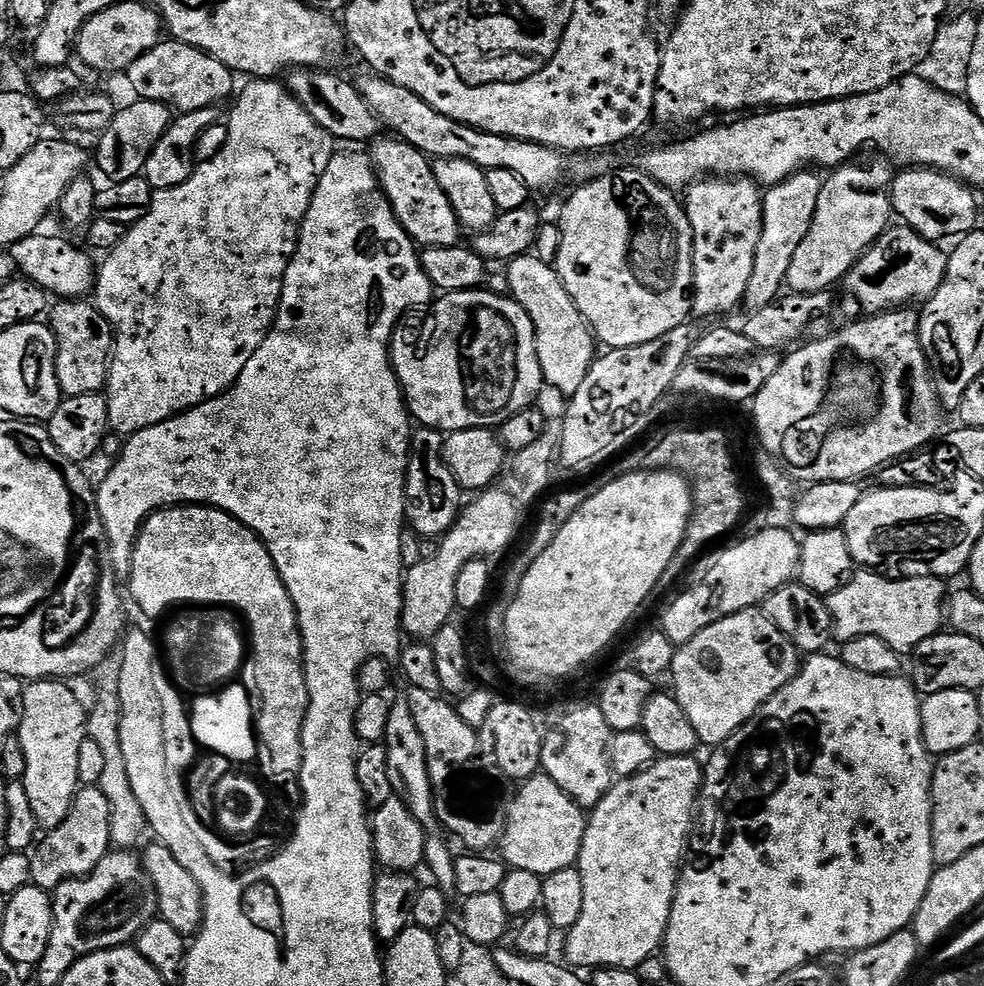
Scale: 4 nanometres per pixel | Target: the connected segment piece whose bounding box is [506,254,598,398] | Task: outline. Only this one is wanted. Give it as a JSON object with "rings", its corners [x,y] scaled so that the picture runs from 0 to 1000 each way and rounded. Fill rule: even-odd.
{"rings":[[[545,259],[528,260],[519,265],[514,277],[518,284],[519,303],[539,318],[539,327],[545,336],[547,367],[551,371],[554,390],[558,395],[566,394],[573,404],[580,404],[587,391],[596,387],[596,379],[608,360],[608,346],[598,326],[587,314],[583,302],[579,302],[564,271],[551,266]]]}

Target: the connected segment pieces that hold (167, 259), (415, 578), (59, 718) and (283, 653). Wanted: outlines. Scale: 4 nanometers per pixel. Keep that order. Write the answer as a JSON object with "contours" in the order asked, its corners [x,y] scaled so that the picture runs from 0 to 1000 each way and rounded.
{"contours":[[[[256,79],[252,86],[239,98],[240,106],[230,120],[232,139],[229,147],[222,152],[217,160],[205,163],[196,169],[193,181],[185,185],[185,189],[161,191],[155,194],[150,216],[139,227],[127,234],[124,242],[115,249],[114,255],[105,261],[106,269],[100,272],[96,307],[101,316],[107,320],[114,332],[116,356],[114,368],[110,370],[110,387],[108,405],[110,408],[110,432],[115,439],[123,438],[123,443],[135,442],[138,438],[148,436],[152,432],[161,432],[161,428],[169,428],[173,424],[199,414],[208,406],[215,406],[236,392],[237,387],[246,379],[250,367],[258,363],[258,355],[266,351],[266,347],[276,335],[280,325],[280,315],[285,309],[285,299],[289,289],[289,279],[293,268],[301,256],[301,246],[305,240],[305,230],[311,221],[311,213],[315,213],[315,205],[319,201],[319,193],[331,176],[331,168],[335,168],[335,160],[339,157],[337,137],[303,104],[288,84],[276,79]]],[[[501,493],[489,498],[483,505],[477,506],[480,508],[477,511],[475,508],[468,514],[467,522],[463,524],[463,531],[456,540],[446,545],[443,560],[439,564],[424,567],[424,572],[420,576],[418,573],[411,580],[411,618],[407,628],[410,640],[414,644],[415,641],[419,644],[416,646],[427,651],[438,650],[439,646],[445,643],[445,639],[449,639],[449,635],[453,635],[460,628],[459,621],[464,620],[461,594],[465,594],[465,582],[470,582],[470,574],[485,566],[500,566],[503,560],[510,559],[523,546],[524,534],[528,531],[528,519],[524,516],[525,504],[521,500],[520,503],[516,499],[511,499],[508,493]]],[[[57,688],[34,690],[25,697],[22,707],[24,722],[18,726],[18,749],[24,766],[23,793],[26,805],[30,809],[30,822],[35,822],[35,830],[42,841],[58,840],[71,826],[73,811],[82,798],[79,785],[79,767],[83,753],[87,747],[87,718],[73,703],[68,693]]],[[[206,510],[181,511],[174,515],[165,515],[161,519],[155,519],[149,527],[142,533],[142,540],[138,543],[138,553],[134,559],[134,577],[128,581],[130,588],[130,600],[134,603],[134,609],[150,625],[166,626],[174,613],[208,613],[214,615],[218,609],[232,609],[239,613],[244,613],[252,624],[256,626],[257,640],[260,644],[260,669],[258,669],[258,686],[254,692],[250,692],[250,700],[253,702],[253,708],[256,711],[256,720],[258,723],[259,745],[264,752],[264,782],[268,784],[273,793],[279,791],[293,791],[304,788],[305,778],[309,762],[307,761],[307,736],[311,728],[313,719],[313,697],[311,696],[311,684],[309,683],[309,648],[305,646],[305,632],[301,626],[301,613],[295,606],[291,594],[280,577],[278,566],[270,553],[261,546],[256,539],[251,535],[244,527],[239,527],[232,519],[225,515],[208,513]]]]}

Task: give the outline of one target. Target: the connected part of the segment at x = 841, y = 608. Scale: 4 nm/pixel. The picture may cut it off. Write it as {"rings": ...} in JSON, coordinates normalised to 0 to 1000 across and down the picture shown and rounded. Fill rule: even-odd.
{"rings":[[[874,578],[867,583],[856,598],[840,605],[839,612],[846,624],[846,645],[851,650],[857,651],[876,647],[877,645],[891,645],[900,651],[911,661],[916,663],[926,662],[927,658],[933,655],[941,647],[950,645],[956,640],[961,629],[961,599],[959,600],[960,589],[953,584],[925,584],[922,586],[907,586],[901,588],[901,583],[890,578]]]}

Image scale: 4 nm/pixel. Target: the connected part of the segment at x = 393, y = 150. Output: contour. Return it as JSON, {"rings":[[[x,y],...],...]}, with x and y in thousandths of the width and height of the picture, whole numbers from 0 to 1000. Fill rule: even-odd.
{"rings":[[[383,141],[377,147],[376,161],[382,172],[385,194],[396,205],[402,224],[424,248],[435,252],[464,251],[468,246],[470,228],[465,217],[461,217],[461,209],[457,209],[457,201],[449,197],[449,189],[445,189],[445,181],[441,181],[436,159],[412,142],[390,141]]]}

